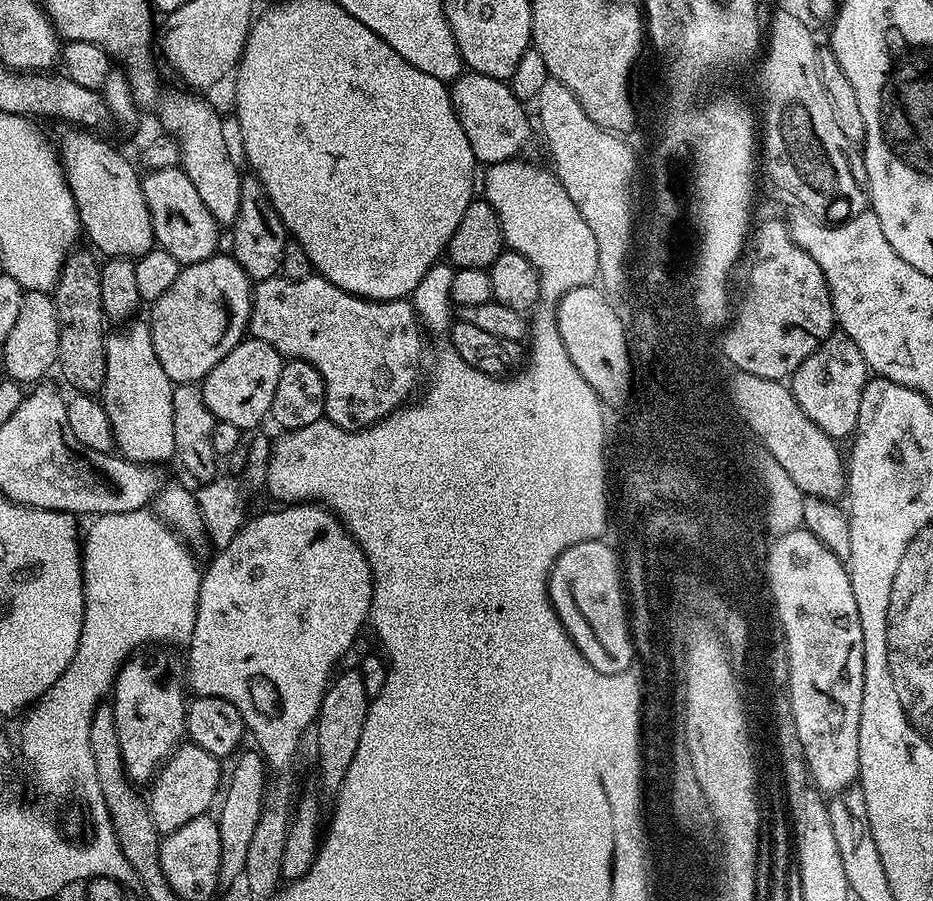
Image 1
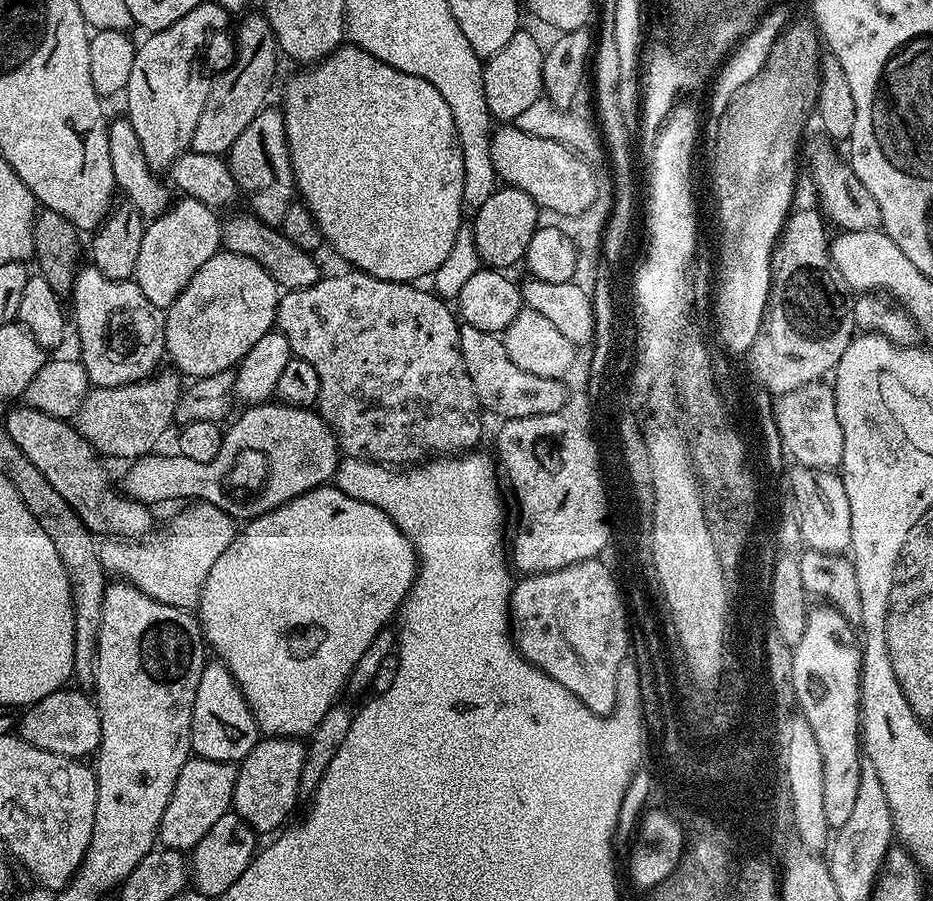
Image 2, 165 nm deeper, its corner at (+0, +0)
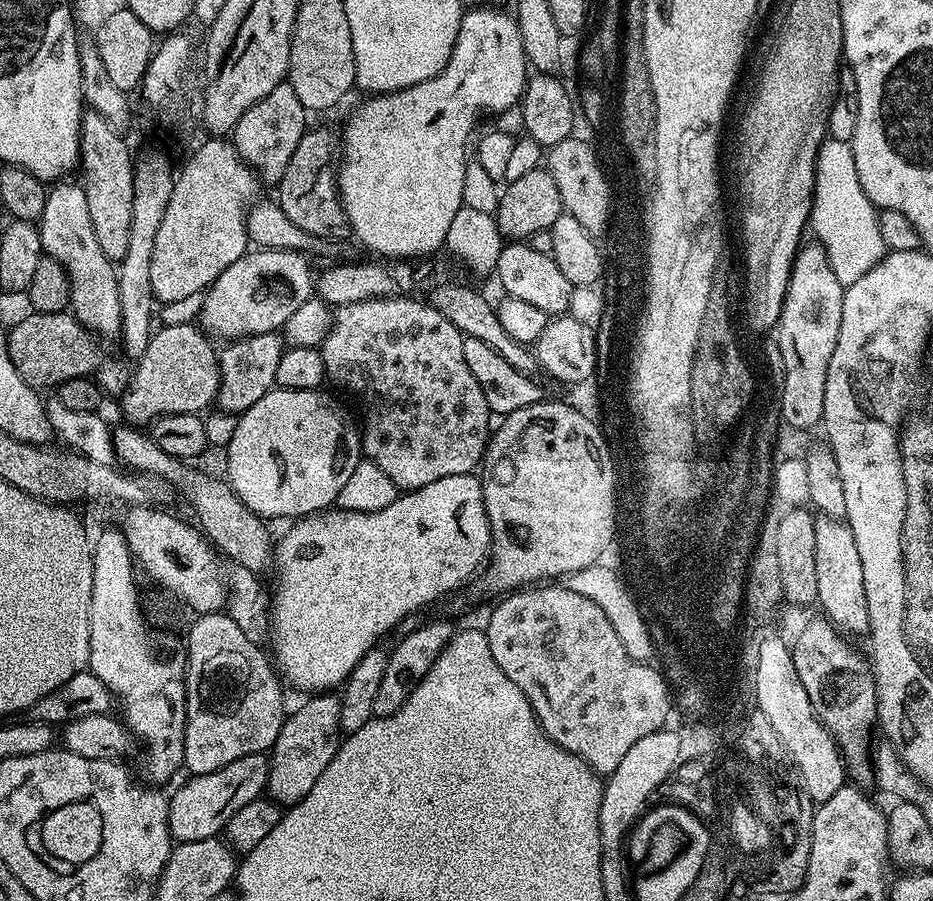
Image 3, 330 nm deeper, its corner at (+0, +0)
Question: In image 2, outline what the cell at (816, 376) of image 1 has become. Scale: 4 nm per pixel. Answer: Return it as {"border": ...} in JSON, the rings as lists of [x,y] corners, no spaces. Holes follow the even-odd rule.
{"border":[[[831,383],[807,384],[793,392],[785,392],[775,401],[778,434],[783,451],[796,459],[802,468],[827,472],[840,468],[844,435],[836,409],[836,390]]]}

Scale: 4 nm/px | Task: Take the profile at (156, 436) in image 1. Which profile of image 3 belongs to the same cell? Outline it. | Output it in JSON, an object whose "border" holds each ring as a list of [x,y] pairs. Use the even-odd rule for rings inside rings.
{"border":[[[56,182],[48,188],[46,206],[38,221],[44,256],[57,260],[66,270],[70,286],[70,311],[77,321],[93,334],[119,337],[122,306],[117,269],[113,261],[102,254],[102,246],[98,246],[98,237],[94,234],[94,222],[90,222],[90,206],[86,206],[83,187],[79,183],[64,183]]]}

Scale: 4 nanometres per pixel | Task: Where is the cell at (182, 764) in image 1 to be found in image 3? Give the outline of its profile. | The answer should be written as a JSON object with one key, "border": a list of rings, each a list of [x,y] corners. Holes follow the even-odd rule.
{"border":[[[259,752],[246,754],[246,758],[238,758],[238,762],[230,762],[230,766],[222,766],[222,770],[214,770],[210,774],[189,775],[188,781],[176,793],[171,793],[168,801],[168,828],[172,831],[173,841],[185,844],[186,842],[202,842],[211,836],[219,837],[227,829],[230,818],[234,818],[234,814],[242,810],[242,806],[259,800],[265,795],[268,786],[269,763],[269,757]]]}

